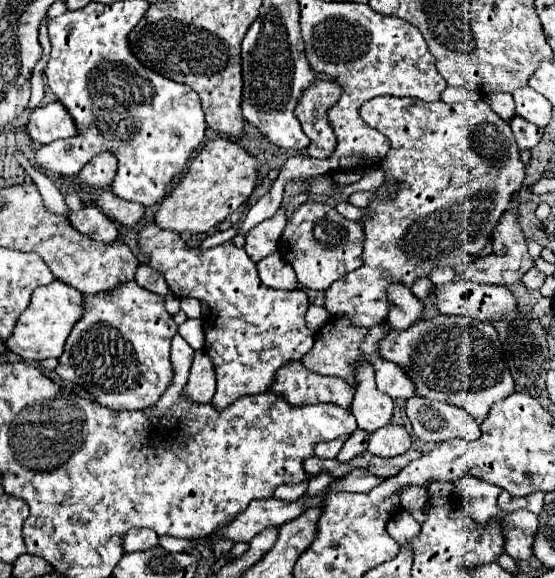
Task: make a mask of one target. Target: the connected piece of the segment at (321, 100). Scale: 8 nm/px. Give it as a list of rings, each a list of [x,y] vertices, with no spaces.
[[[315,81],[309,89],[305,89],[301,97],[301,105],[297,105],[297,117],[305,135],[311,139],[307,153],[315,159],[327,159],[337,145],[337,137],[327,119],[327,111],[341,97],[341,87],[337,83]]]

